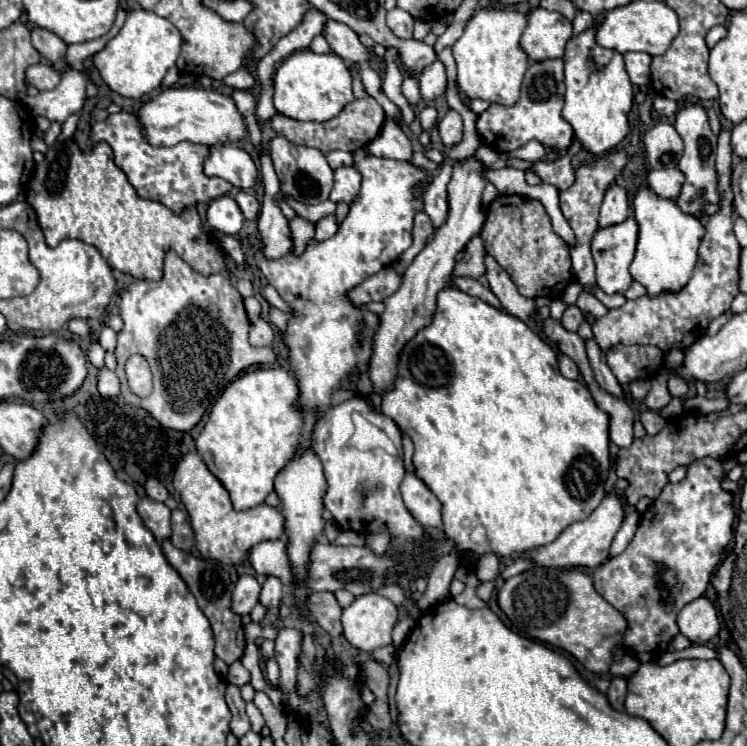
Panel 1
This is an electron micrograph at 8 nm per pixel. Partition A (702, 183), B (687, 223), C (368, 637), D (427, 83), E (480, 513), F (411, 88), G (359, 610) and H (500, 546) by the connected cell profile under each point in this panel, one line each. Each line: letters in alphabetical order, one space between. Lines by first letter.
A
B
C G
D
E H
F

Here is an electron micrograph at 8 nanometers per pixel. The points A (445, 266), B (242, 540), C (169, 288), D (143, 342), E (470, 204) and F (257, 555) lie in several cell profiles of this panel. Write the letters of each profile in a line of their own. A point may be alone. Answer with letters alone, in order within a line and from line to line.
A E
B
C D
F

